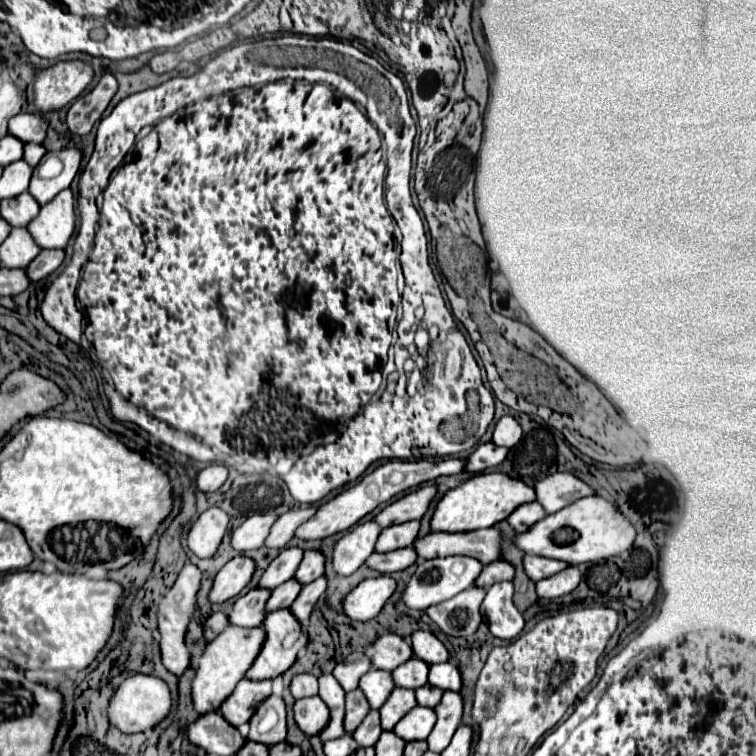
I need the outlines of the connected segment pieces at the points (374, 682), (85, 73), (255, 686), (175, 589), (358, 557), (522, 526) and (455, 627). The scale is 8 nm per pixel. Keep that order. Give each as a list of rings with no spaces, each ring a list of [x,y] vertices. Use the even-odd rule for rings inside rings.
[[[386,670],[366,672],[366,676],[362,676],[360,690],[366,694],[370,706],[378,710],[386,702],[386,698],[390,696],[390,692],[394,690],[392,672],[386,672]]]
[[[80,60],[60,62],[48,70],[38,72],[34,82],[38,112],[48,114],[50,110],[58,110],[70,104],[84,92],[92,78],[92,66]]]
[[[244,678],[238,682],[234,694],[220,706],[220,714],[232,724],[232,726],[242,726],[246,724],[256,708],[272,694],[272,680],[248,680]]]
[[[186,564],[176,580],[176,584],[170,588],[170,592],[162,598],[160,606],[158,606],[158,630],[160,630],[160,648],[162,648],[162,662],[164,666],[176,674],[182,676],[188,668],[190,668],[190,650],[186,648],[186,632],[188,632],[188,624],[194,618],[196,612],[196,594],[200,590],[200,582],[202,582],[202,572],[194,566],[194,564]]]
[[[364,522],[346,532],[334,546],[332,564],[338,574],[354,574],[368,556],[374,554],[374,544],[382,532],[382,526],[376,522]]]
[[[530,502],[526,506],[520,506],[510,518],[508,524],[516,530],[516,532],[526,532],[530,530],[530,526],[534,526],[536,522],[540,522],[546,516],[544,508],[538,502]]]
[[[470,586],[468,590],[456,594],[454,598],[430,606],[426,612],[446,636],[458,636],[458,638],[472,636],[482,624],[480,604],[484,596],[486,596],[486,588]]]

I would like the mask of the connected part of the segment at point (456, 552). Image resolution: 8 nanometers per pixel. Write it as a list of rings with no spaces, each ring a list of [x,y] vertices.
[[[484,528],[474,532],[432,532],[414,542],[418,556],[422,560],[428,558],[444,558],[444,556],[472,556],[482,564],[490,564],[502,558],[504,534],[498,528]]]

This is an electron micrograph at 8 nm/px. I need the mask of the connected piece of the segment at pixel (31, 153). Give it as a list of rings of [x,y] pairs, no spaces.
[[[30,142],[30,144],[26,146],[26,154],[24,154],[24,158],[26,158],[26,162],[32,162],[32,166],[38,166],[46,152],[48,152],[48,150],[46,150],[42,144],[34,144],[34,142]]]

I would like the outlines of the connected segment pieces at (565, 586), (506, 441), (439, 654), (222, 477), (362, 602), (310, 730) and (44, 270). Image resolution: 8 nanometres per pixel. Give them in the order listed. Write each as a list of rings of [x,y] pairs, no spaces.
[[[570,566],[550,578],[544,578],[536,582],[536,592],[540,598],[558,598],[564,594],[570,594],[574,588],[578,588],[582,580],[582,574],[576,566]]]
[[[504,416],[498,420],[496,428],[494,428],[494,436],[492,442],[498,446],[516,446],[522,440],[522,426],[518,422],[518,418],[514,416]]]
[[[418,630],[412,634],[412,648],[414,648],[414,656],[418,656],[430,664],[450,660],[450,652],[444,646],[444,642],[436,634],[426,632],[426,630]]]
[[[212,464],[208,468],[204,468],[198,478],[196,478],[196,486],[200,492],[216,492],[226,480],[228,480],[228,466],[222,464]]]
[[[390,576],[368,578],[360,582],[344,600],[344,612],[352,620],[370,620],[380,614],[386,600],[394,594],[396,580]]]
[[[304,698],[304,700],[296,700],[294,704],[294,716],[296,722],[300,726],[300,730],[306,736],[318,736],[330,722],[330,710],[328,706],[322,702],[322,698]]]
[[[42,250],[34,262],[30,262],[30,266],[26,266],[26,272],[30,274],[30,280],[36,282],[36,280],[42,280],[44,276],[52,274],[64,260],[66,252],[64,250]]]

